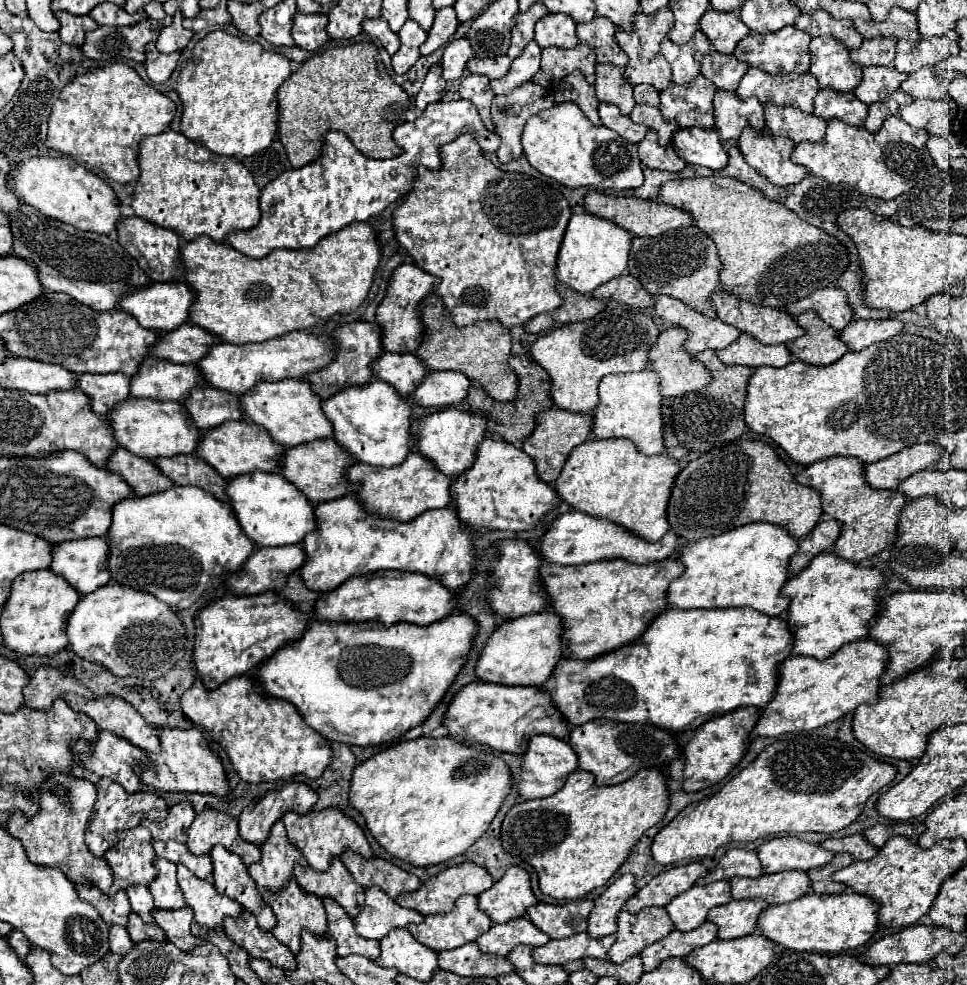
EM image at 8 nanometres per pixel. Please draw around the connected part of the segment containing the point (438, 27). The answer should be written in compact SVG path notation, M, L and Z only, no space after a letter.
M443 8L443 10L437 10L435 14L435 22L429 30L429 36L427 40L421 44L421 54L427 56L427 54L433 54L439 46L443 46L457 30L457 16L455 16L455 10L453 8Z

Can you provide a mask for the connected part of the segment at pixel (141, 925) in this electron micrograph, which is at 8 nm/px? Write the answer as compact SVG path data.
M135 912L131 914L129 918L129 926L127 926L127 932L131 936L133 942L143 942L143 940L155 940L155 942L167 942L165 938L165 932L159 930L157 924L151 924L147 926Z

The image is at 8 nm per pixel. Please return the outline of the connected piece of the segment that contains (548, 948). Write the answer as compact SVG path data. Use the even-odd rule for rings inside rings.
M587 932L575 934L567 940L551 940L545 946L539 946L533 950L533 958L539 964L565 964L571 960L581 960L587 956L607 960L609 958L609 948L615 942L615 934L603 936L603 938L593 938Z

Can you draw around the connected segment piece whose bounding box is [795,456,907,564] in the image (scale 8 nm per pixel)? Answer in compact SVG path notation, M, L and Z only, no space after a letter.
M845 456L819 460L797 474L795 480L801 486L813 486L821 496L823 514L841 522L841 534L833 546L835 556L859 564L895 542L897 518L907 498L899 490L873 490L865 482L863 462Z

